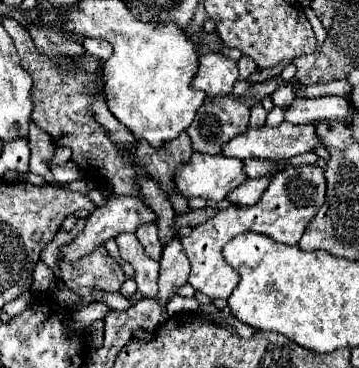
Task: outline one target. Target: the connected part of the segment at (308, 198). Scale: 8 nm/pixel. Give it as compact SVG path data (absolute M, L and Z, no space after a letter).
M319 165L285 167L271 179L269 187L265 189L257 205L253 207L229 205L227 209L219 209L207 223L197 225L189 235L181 237L183 251L191 263L189 283L197 291L209 295L211 299L227 299L231 295L231 289L235 289L235 285L239 283L239 273L235 273L235 269L227 265L225 257L219 257L219 251L223 249L223 245L247 231L263 233L277 243L297 245L307 223L321 209L323 203L325 203L325 177Z

